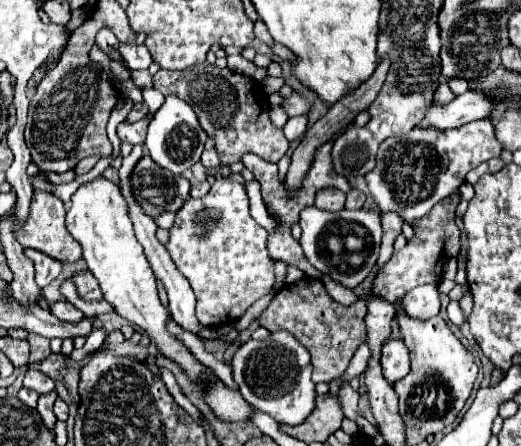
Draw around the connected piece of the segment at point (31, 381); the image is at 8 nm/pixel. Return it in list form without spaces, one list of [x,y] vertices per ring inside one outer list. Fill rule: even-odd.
[[[28,369],[26,377],[24,377],[24,387],[26,389],[34,389],[36,393],[48,393],[54,391],[54,381],[50,377],[46,377],[44,373],[36,371],[36,369]]]

